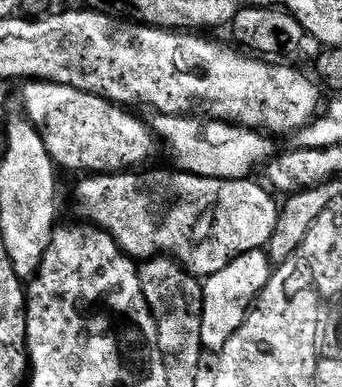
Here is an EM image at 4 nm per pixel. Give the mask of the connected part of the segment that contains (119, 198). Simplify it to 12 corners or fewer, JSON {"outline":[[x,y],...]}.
{"outline":[[84,176],[76,210],[133,260],[197,276],[264,250],[280,206],[246,178]]}

